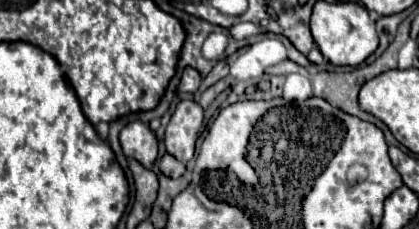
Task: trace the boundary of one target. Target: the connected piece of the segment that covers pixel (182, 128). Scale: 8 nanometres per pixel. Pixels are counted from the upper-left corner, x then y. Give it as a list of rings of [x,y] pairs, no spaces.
[[[180,101],[166,127],[164,145],[170,155],[186,163],[194,157],[194,145],[202,127],[202,107],[196,101]]]

